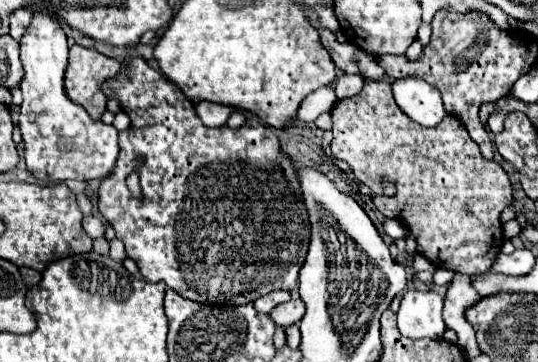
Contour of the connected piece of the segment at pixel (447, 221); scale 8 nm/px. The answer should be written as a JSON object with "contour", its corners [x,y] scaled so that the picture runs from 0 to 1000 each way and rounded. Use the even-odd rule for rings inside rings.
{"contour":[[[721,218],[680,224],[677,246],[662,268],[628,279],[617,296],[617,373],[617,434],[647,450],[662,494],[691,522],[691,555],[706,588],[725,605],[740,599],[755,633],[773,649],[777,699],[788,704],[810,743],[900,760],[914,738],[937,666],[929,588],[952,561],[952,511],[926,450],[903,445],[892,428],[888,401],[874,384],[851,323],[833,318],[810,351],[773,345],[773,334],[740,301],[729,268],[729,229]],[[714,500],[729,500],[736,511],[736,539],[717,544],[710,533]]]}

